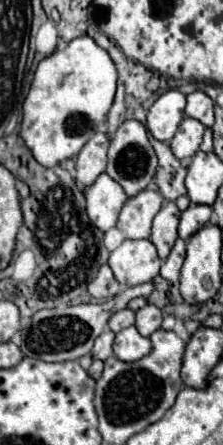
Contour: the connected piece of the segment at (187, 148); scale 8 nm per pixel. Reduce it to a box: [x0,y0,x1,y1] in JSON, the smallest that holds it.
[169,117,205,161]

